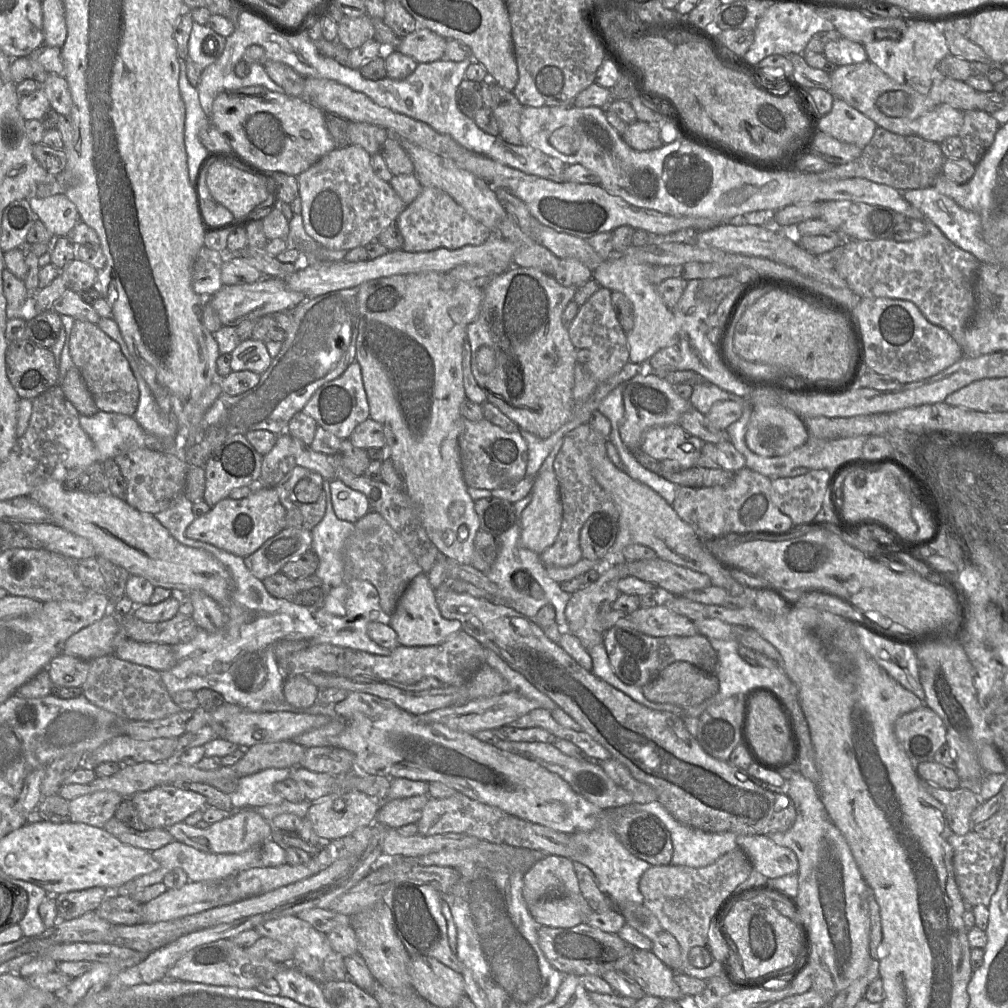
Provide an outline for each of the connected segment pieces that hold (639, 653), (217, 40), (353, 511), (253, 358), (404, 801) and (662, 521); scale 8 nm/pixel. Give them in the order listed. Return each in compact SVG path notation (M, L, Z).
M614 626L604 634L603 643L614 673L628 685L642 688L659 672L674 662L688 662L701 670L716 674L718 655L709 639L701 634L679 637L653 637L630 627Z
M194 22L188 41L187 59L204 70L221 55L225 41L226 38L214 32L207 25Z
M337 479L330 481L329 485L333 509L339 519L355 523L371 511L369 501L363 493Z
M252 338L247 339L231 353L231 370L251 371L263 374L272 362L272 358L266 348L266 343Z
M428 794L380 801L376 821L397 830L402 826L417 823L430 796Z
M607 450L605 456L599 453L592 454L591 472L597 483L612 497L619 510L616 541L605 557L598 562L582 558L576 564L565 568L545 566L551 579L560 584L581 577L592 569L602 571L623 564L626 561L623 554L624 549L632 544L640 544L652 549L663 560L706 574L711 579L712 585L724 588L733 597L744 594L747 587L715 561L705 550L700 537L678 516L673 506L652 488L632 479L627 473L616 467L607 455Z

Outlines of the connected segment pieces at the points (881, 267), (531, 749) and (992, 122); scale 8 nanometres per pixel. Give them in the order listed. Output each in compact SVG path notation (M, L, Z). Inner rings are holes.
M927 222L926 234L916 240L897 242L893 239L844 240L843 254L835 266L848 287L861 298L896 298L913 302L932 324L946 329L962 346L966 328L975 309L974 284L980 262L950 241L934 224Z
M498 740L492 743L496 748L510 752L546 768L550 772L559 775L566 781L574 792L584 797L587 801L603 811L629 806L633 804L633 797L628 791L617 785L603 770L603 768L589 759L579 760L563 754L557 747L550 743L542 742L513 742Z
M967 110L963 115L964 121L958 137L964 145L964 157L976 165L993 144L1001 125L985 111Z

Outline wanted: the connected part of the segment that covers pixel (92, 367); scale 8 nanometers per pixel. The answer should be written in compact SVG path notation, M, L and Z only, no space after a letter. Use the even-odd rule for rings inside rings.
M75 320L69 338L69 351L98 410L134 416L139 402L138 383L119 345L97 325Z

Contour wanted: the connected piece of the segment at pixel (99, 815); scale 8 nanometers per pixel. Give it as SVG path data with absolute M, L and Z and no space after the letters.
M98 791L69 801L70 821L103 828L124 797L115 791Z

